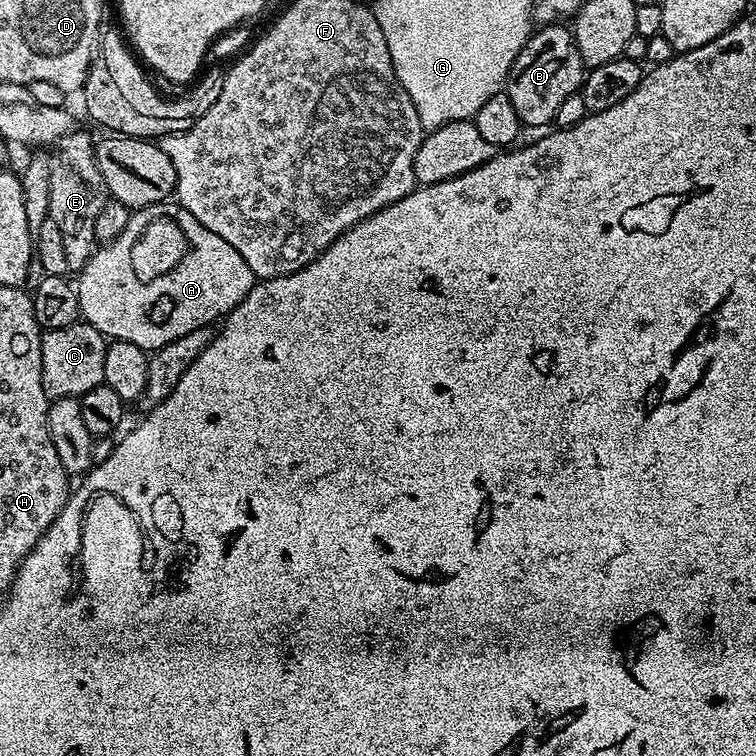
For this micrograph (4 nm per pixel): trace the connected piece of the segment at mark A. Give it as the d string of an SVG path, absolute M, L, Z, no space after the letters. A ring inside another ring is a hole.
M176 202L135 209L128 217L126 230L101 243L77 276L74 287L83 323L97 328L109 341L134 342L134 346L145 350L161 348L194 330L215 325L215 320L223 321L258 283L242 254L226 238L206 230L198 218L187 215Z

